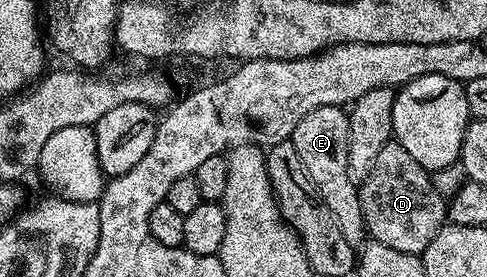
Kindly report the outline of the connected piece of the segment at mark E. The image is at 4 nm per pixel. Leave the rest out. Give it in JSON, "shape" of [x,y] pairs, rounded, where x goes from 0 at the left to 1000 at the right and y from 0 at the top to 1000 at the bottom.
{"shape":[[[696,379],[653,386],[637,401],[637,415],[628,415],[612,458],[604,458],[595,505],[649,682],[649,708],[674,751],[686,805],[694,805],[694,834],[702,834],[710,877],[725,892],[737,888],[749,866],[752,830],[739,744],[739,690],[733,657],[715,628],[713,404]]]}

